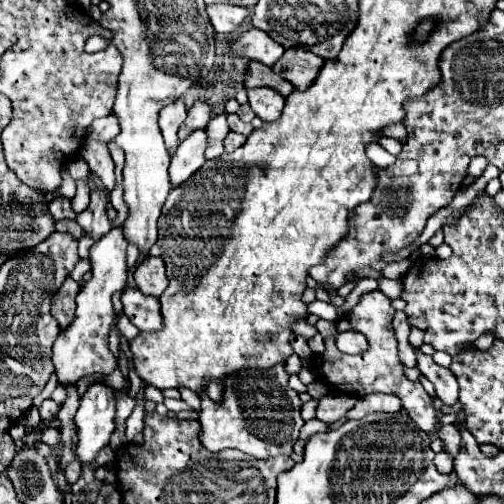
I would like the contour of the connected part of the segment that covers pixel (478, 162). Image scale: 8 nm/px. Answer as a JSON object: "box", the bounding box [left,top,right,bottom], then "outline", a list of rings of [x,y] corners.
{"box":[468,155,488,178],"outline":[[[481,155],[474,157],[470,161],[470,164],[468,167],[468,175],[474,178],[478,178],[483,173],[487,165],[488,165],[488,161],[487,159],[485,159],[485,157]]]}

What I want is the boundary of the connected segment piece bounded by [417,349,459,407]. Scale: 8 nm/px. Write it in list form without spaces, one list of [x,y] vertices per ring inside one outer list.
[[[417,349],[417,361],[419,361],[419,371],[433,383],[435,395],[443,401],[443,405],[453,407],[459,399],[459,387],[457,387],[453,373],[445,367],[435,365],[433,359],[423,355],[419,349]]]

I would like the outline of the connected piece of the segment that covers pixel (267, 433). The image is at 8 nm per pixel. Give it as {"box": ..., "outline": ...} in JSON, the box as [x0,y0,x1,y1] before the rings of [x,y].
{"box":[199,363,303,459],"outline":[[[277,363],[269,369],[241,369],[237,373],[231,373],[221,379],[223,385],[223,399],[221,403],[209,399],[205,393],[201,393],[201,411],[199,411],[199,439],[201,443],[213,451],[219,453],[223,449],[239,449],[247,455],[267,459],[275,455],[291,455],[293,445],[299,439],[299,429],[303,427],[301,419],[301,399],[299,393],[289,387],[289,373],[285,371],[285,363]]]}

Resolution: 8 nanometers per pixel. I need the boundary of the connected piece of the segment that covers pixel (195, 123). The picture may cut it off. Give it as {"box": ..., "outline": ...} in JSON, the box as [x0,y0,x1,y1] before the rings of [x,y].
{"box":[179,101,211,141],"outline":[[[197,101],[189,113],[187,113],[187,119],[183,121],[181,129],[179,129],[179,139],[183,141],[187,137],[187,133],[191,135],[193,131],[199,131],[203,127],[207,127],[207,121],[211,119],[211,107],[205,103],[205,101]]]}

